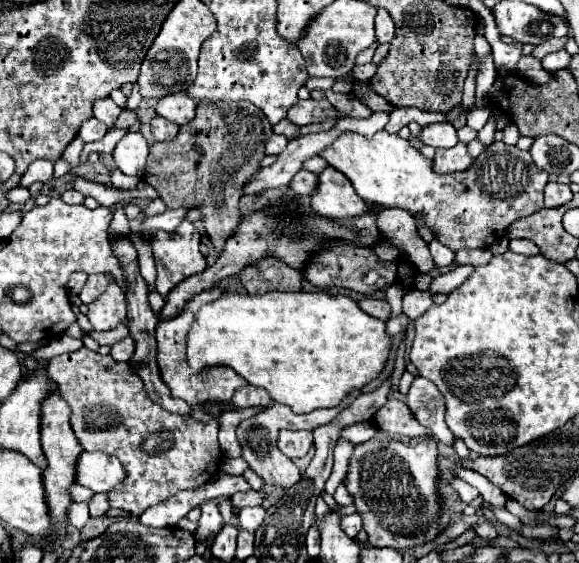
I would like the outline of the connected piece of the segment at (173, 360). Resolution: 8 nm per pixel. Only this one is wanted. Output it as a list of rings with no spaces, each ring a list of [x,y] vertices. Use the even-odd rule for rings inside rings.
[[[210,287],[208,291],[202,291],[198,293],[196,297],[192,297],[186,307],[172,319],[164,319],[164,321],[158,321],[158,327],[156,327],[156,339],[158,339],[158,365],[162,369],[162,379],[168,383],[170,391],[174,397],[180,397],[184,399],[188,405],[200,405],[204,401],[228,401],[234,391],[238,387],[244,387],[248,385],[244,379],[240,379],[240,375],[236,375],[232,371],[232,367],[206,367],[204,371],[196,373],[190,369],[188,365],[188,359],[186,359],[186,335],[188,335],[188,329],[194,321],[194,315],[196,311],[210,303],[210,301],[216,301],[222,293],[226,293],[224,287]]]

